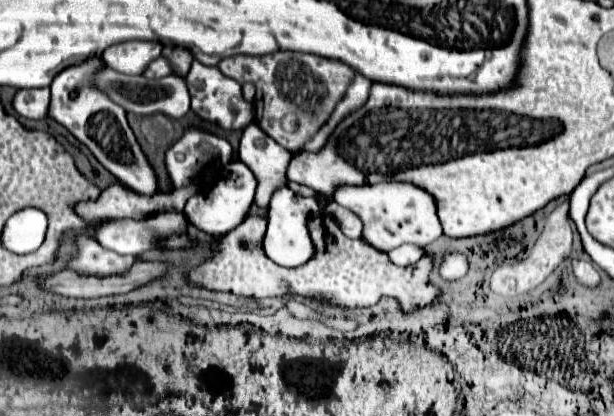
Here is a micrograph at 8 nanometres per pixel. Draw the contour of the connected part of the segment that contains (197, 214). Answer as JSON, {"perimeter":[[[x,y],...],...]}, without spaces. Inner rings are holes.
{"perimeter":[[[231,161],[225,166],[225,170],[226,178],[222,178],[212,188],[192,196],[186,202],[186,208],[184,208],[186,220],[192,226],[196,226],[198,230],[202,230],[206,234],[212,234],[212,236],[222,236],[224,232],[236,228],[246,218],[248,208],[250,208],[252,198],[254,198],[254,190],[256,190],[256,178],[250,172],[250,168],[242,164],[242,161]]]}

